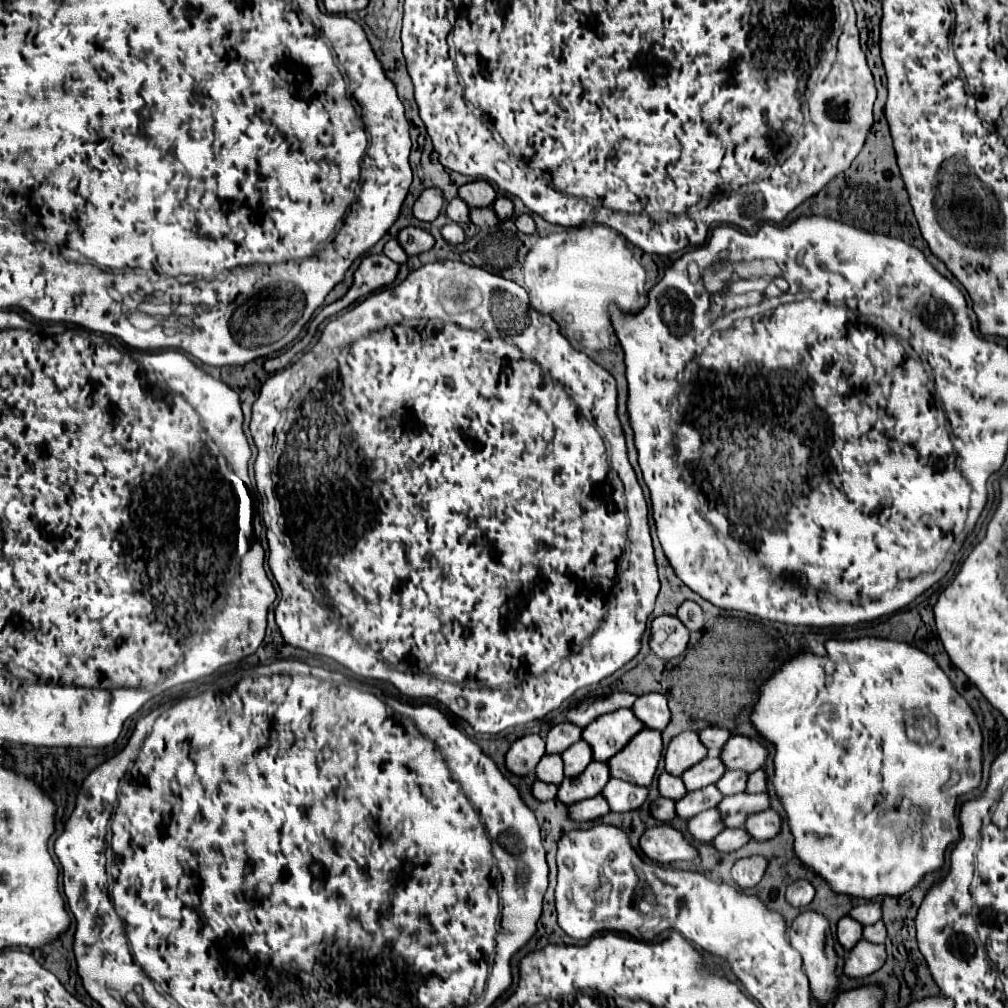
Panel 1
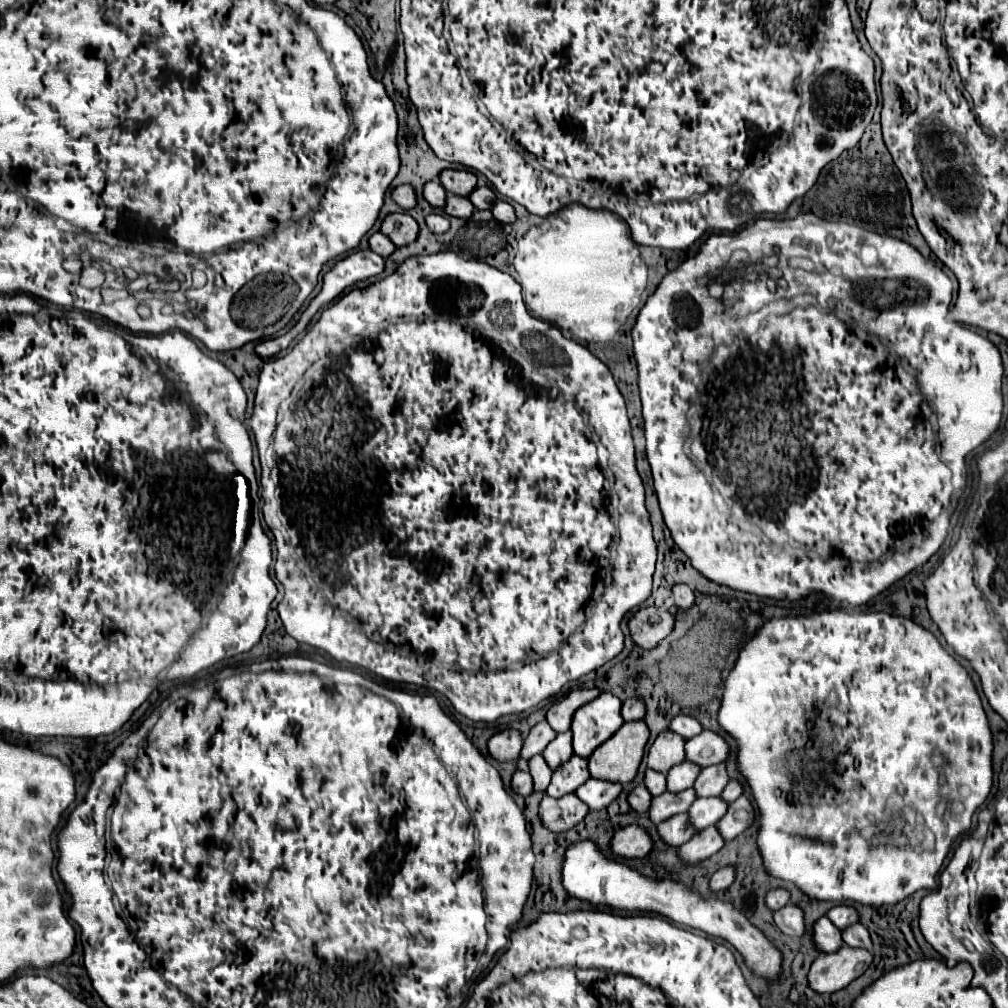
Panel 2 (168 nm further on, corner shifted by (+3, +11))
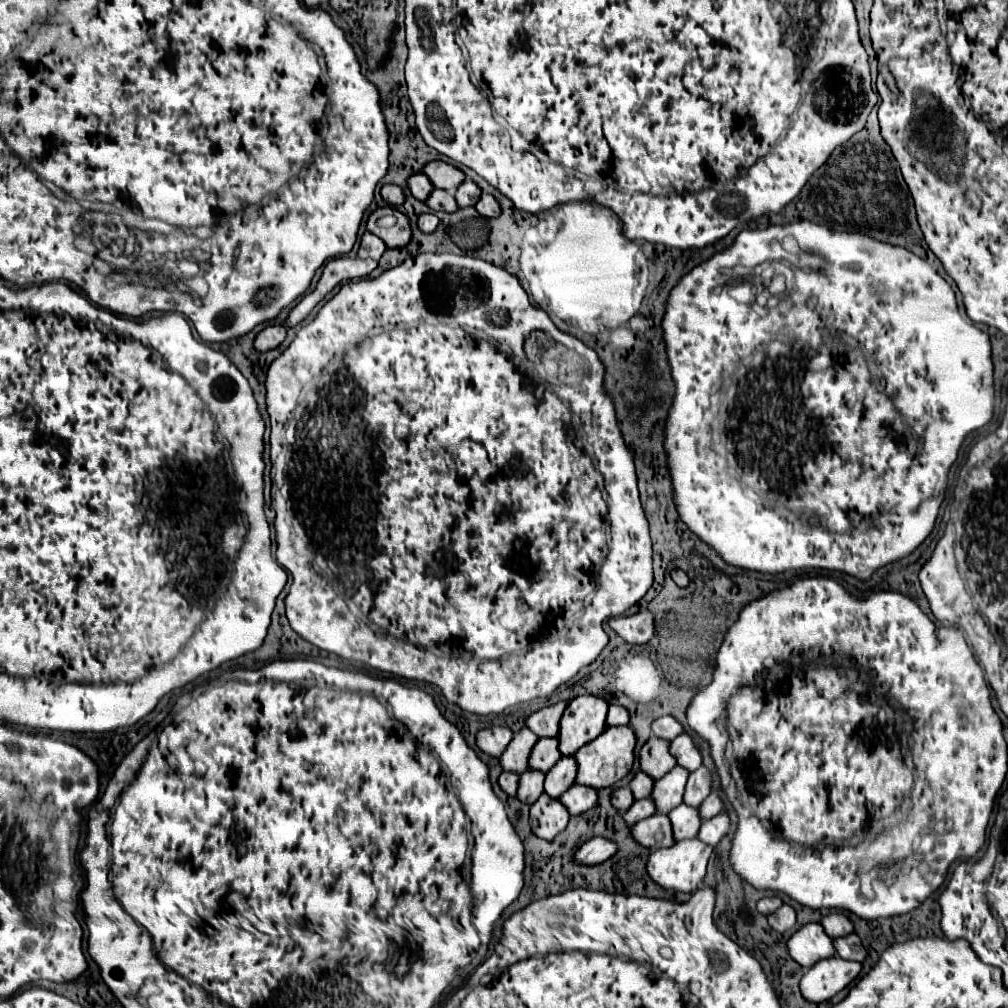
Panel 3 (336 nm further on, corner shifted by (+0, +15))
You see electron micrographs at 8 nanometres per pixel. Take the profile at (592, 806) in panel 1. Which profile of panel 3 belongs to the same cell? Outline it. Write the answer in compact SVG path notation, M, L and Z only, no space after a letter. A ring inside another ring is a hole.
M543 794L531 806L529 826L531 826L531 832L539 838L553 840L561 830L565 830L567 822L569 822L569 812L565 810L565 806L559 800L549 798L547 794Z

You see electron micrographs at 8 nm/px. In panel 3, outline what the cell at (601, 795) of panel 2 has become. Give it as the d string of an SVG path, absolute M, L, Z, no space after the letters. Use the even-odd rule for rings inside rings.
M575 784L569 790L565 790L559 798L571 816L579 816L597 804L597 790Z

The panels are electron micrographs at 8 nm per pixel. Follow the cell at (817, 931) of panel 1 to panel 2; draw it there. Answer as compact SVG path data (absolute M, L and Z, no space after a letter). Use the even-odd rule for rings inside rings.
M786 904L782 910L774 912L774 922L788 936L804 936L806 932L804 910L796 904Z

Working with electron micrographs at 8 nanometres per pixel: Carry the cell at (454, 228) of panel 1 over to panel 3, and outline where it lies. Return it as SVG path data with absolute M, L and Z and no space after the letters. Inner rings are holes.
M421 214L419 218L417 218L417 226L419 226L419 230L421 232L433 232L435 228L437 228L437 216L435 214Z

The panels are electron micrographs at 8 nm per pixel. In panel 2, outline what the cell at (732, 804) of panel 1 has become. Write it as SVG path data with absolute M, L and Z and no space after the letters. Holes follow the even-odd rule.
M710 796L710 798L698 798L692 808L688 810L690 814L690 822L698 828L704 830L710 824L716 824L718 820L722 820L722 816L726 814L726 800L722 800L720 796Z

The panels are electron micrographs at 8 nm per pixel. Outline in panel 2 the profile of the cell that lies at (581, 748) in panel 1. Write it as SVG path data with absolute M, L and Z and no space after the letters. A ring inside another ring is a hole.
M570 732L558 734L558 736L546 746L546 750L544 750L542 754L544 754L544 758L546 758L546 762L548 762L548 766L550 766L552 770L556 770L556 768L562 766L566 760L570 760L570 758L574 756Z

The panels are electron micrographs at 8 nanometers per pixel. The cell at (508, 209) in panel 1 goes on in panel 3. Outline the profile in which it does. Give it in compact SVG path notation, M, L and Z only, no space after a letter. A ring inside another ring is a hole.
M465 180L457 190L455 190L455 200L457 200L457 206L459 208L465 208L465 206L473 206L481 196L481 190L475 182L471 180Z

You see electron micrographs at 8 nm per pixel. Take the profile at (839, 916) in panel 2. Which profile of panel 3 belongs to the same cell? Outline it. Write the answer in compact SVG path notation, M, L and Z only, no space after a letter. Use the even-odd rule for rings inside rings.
M833 912L833 914L825 916L821 920L821 926L823 926L825 934L829 934L833 940L841 938L841 936L847 936L847 934L853 932L853 924L849 922L849 918L843 916L843 914L839 914L839 912Z

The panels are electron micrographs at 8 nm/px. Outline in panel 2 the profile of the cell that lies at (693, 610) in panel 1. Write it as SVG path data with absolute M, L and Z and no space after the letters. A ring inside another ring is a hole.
M676 584L672 592L674 592L674 606L678 610L688 610L694 604L694 590L688 584Z

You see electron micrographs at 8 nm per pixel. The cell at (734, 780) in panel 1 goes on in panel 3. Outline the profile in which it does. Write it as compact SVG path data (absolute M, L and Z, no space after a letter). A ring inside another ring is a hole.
M705 766L697 768L695 772L689 774L683 802L685 802L687 806L697 808L697 806L709 796L711 784L713 784L713 770L711 770L711 768L705 768Z

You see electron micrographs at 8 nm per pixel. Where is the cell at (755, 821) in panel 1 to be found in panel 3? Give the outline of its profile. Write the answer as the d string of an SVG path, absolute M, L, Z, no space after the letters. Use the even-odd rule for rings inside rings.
M717 814L709 820L703 820L697 840L701 840L703 844L709 844L709 846L715 846L727 834L727 830L729 830L729 818L725 814Z

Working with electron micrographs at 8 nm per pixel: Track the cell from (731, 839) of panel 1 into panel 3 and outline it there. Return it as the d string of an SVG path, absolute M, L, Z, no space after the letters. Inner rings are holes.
M697 838L675 842L669 848L651 852L647 860L647 874L661 888L695 892L701 888L699 884L705 878L705 868L711 852L713 848L699 842Z

